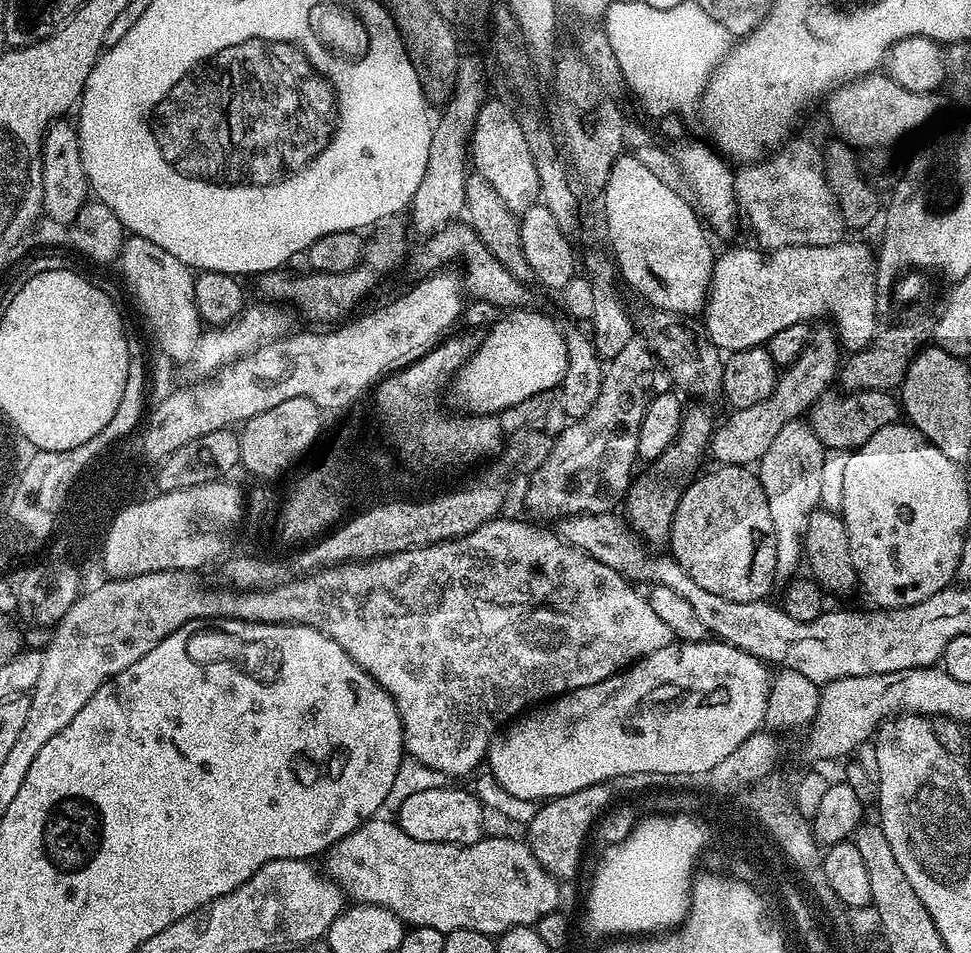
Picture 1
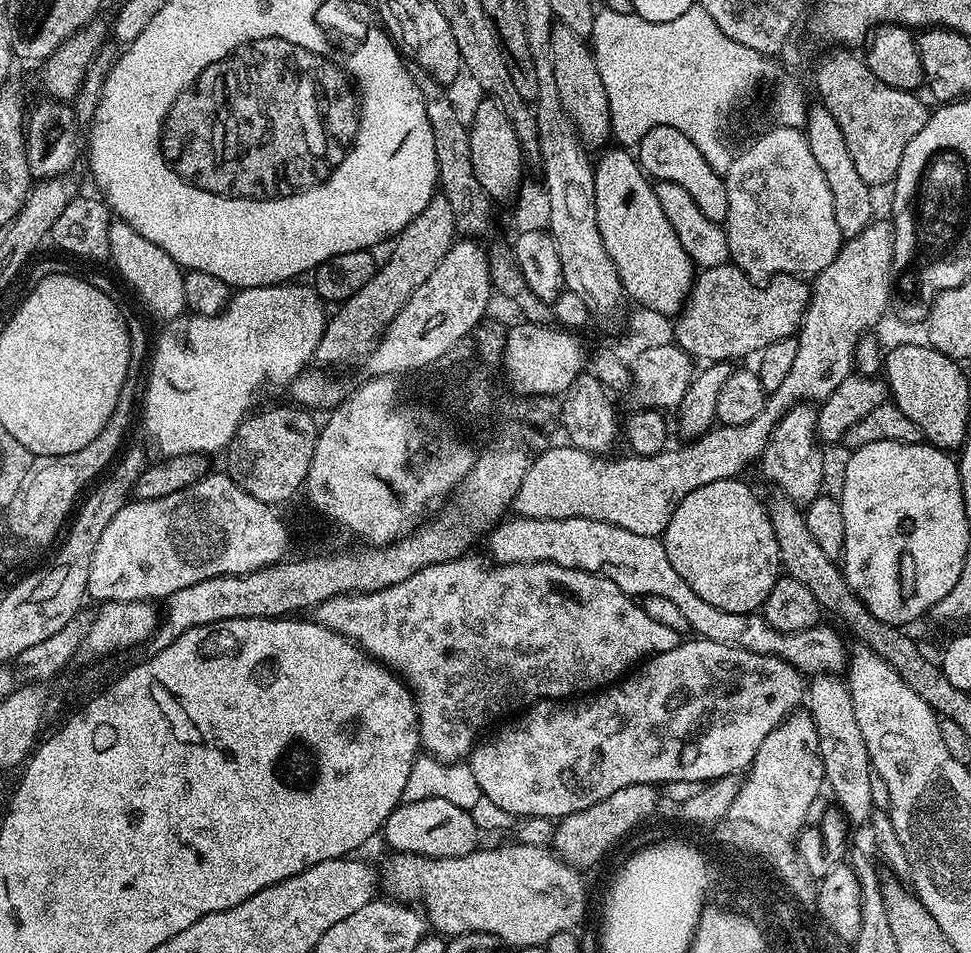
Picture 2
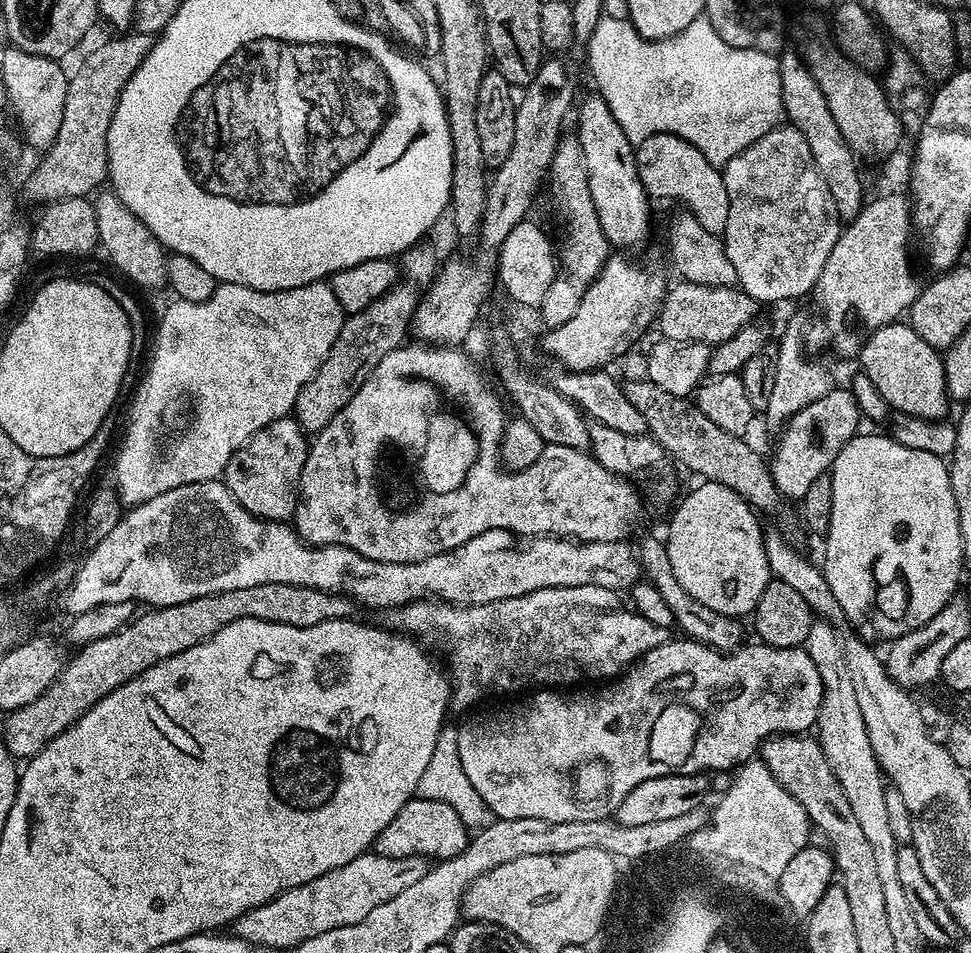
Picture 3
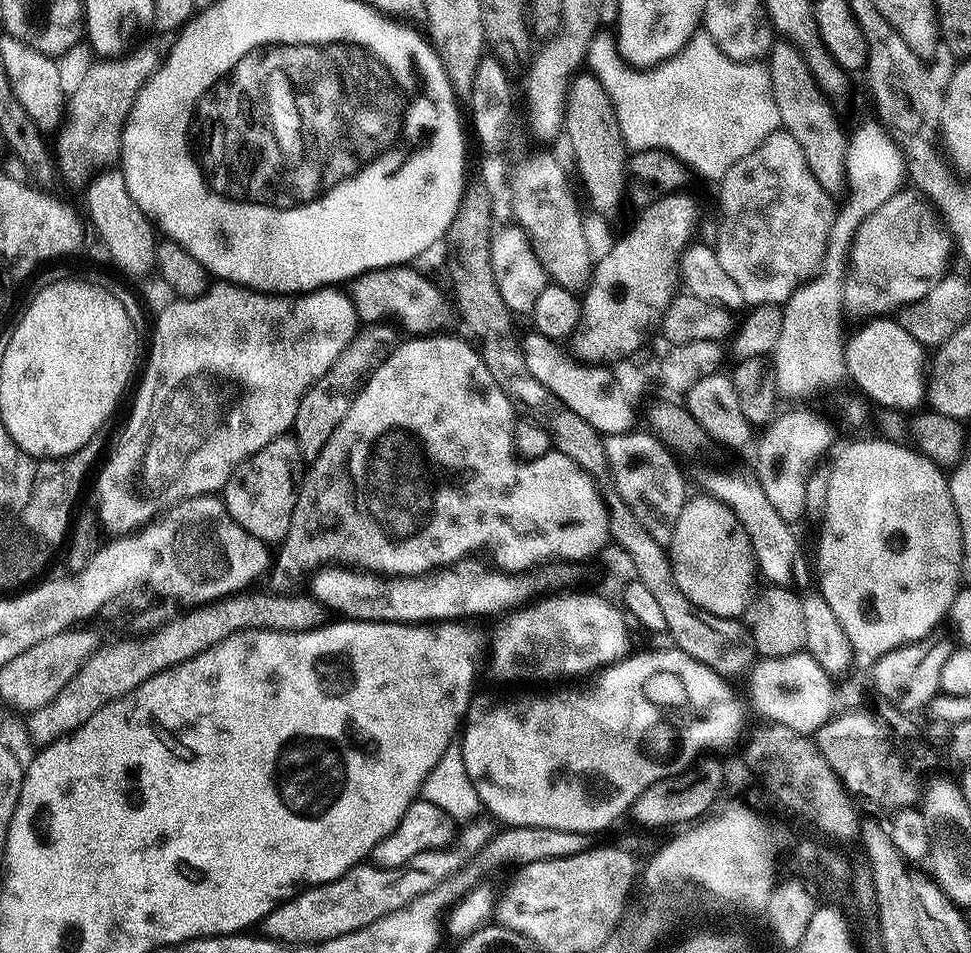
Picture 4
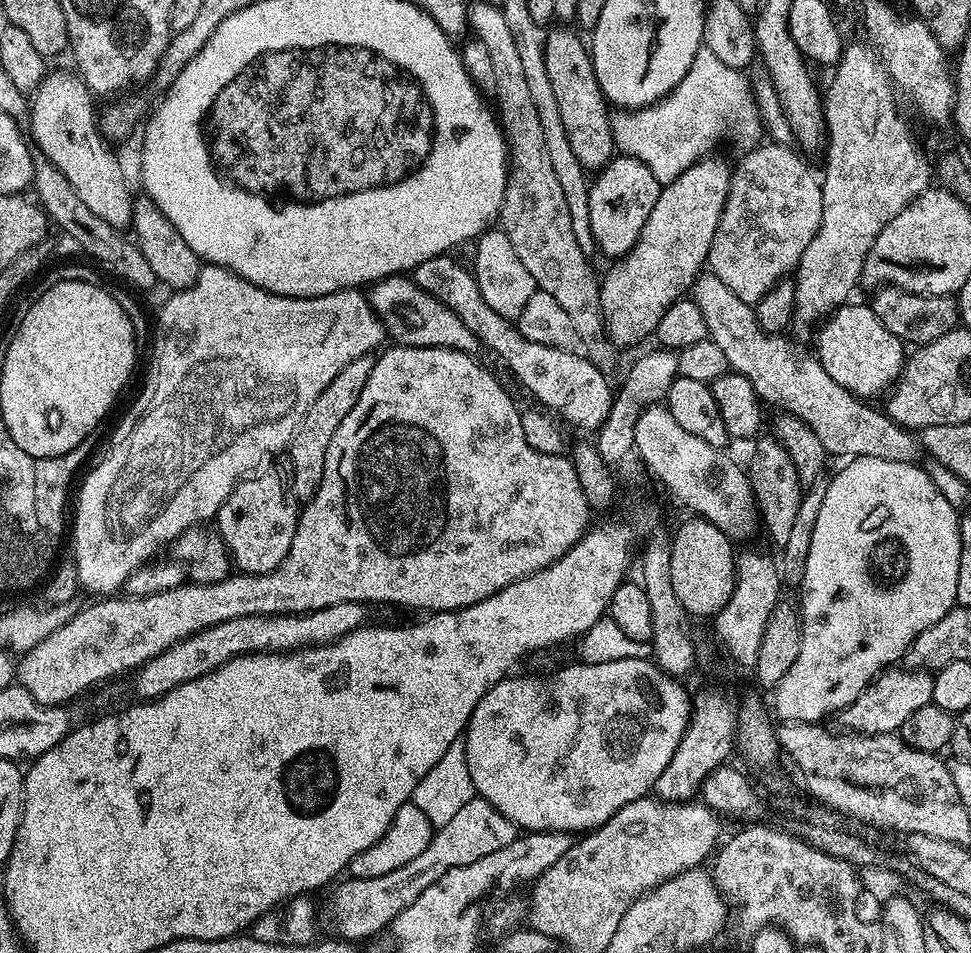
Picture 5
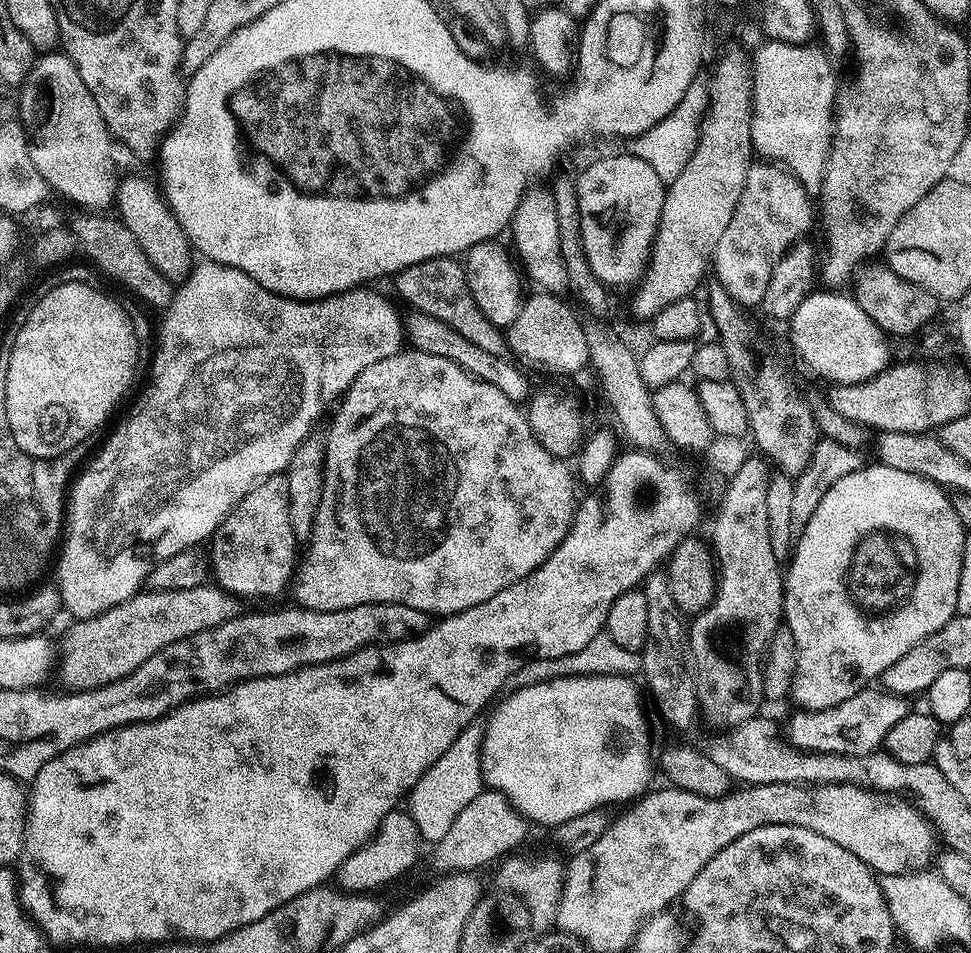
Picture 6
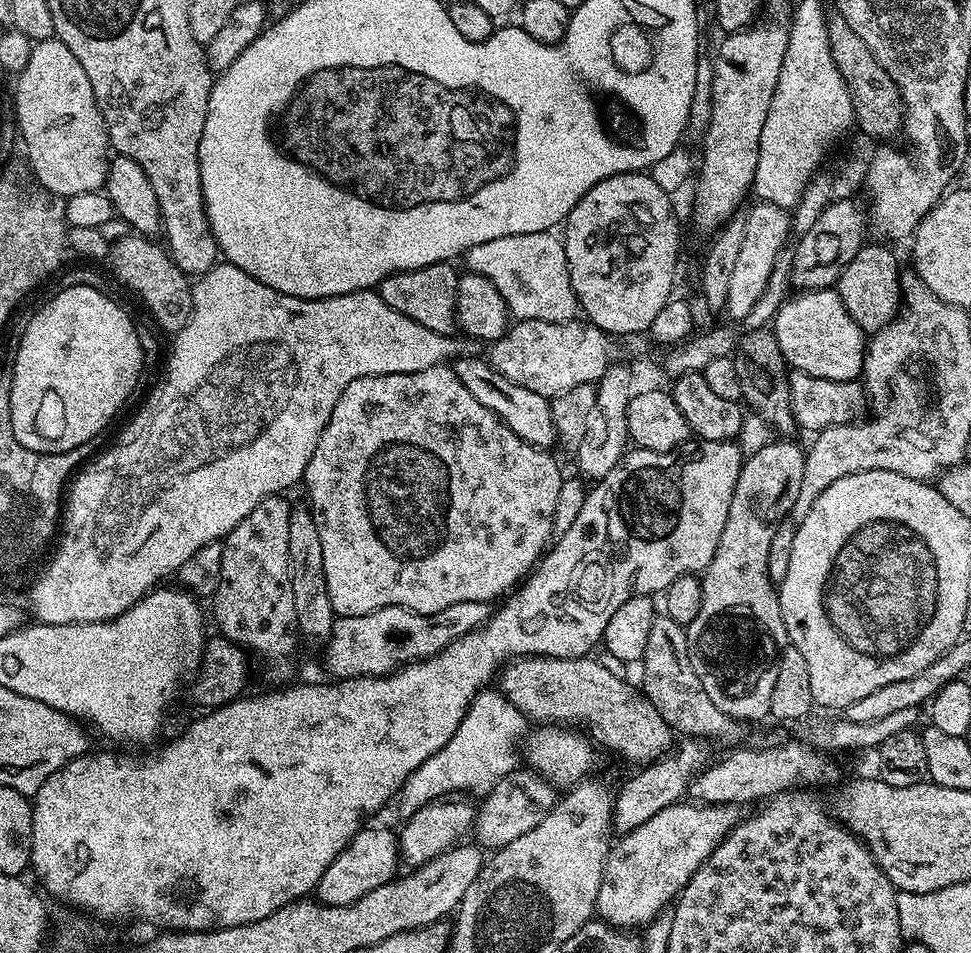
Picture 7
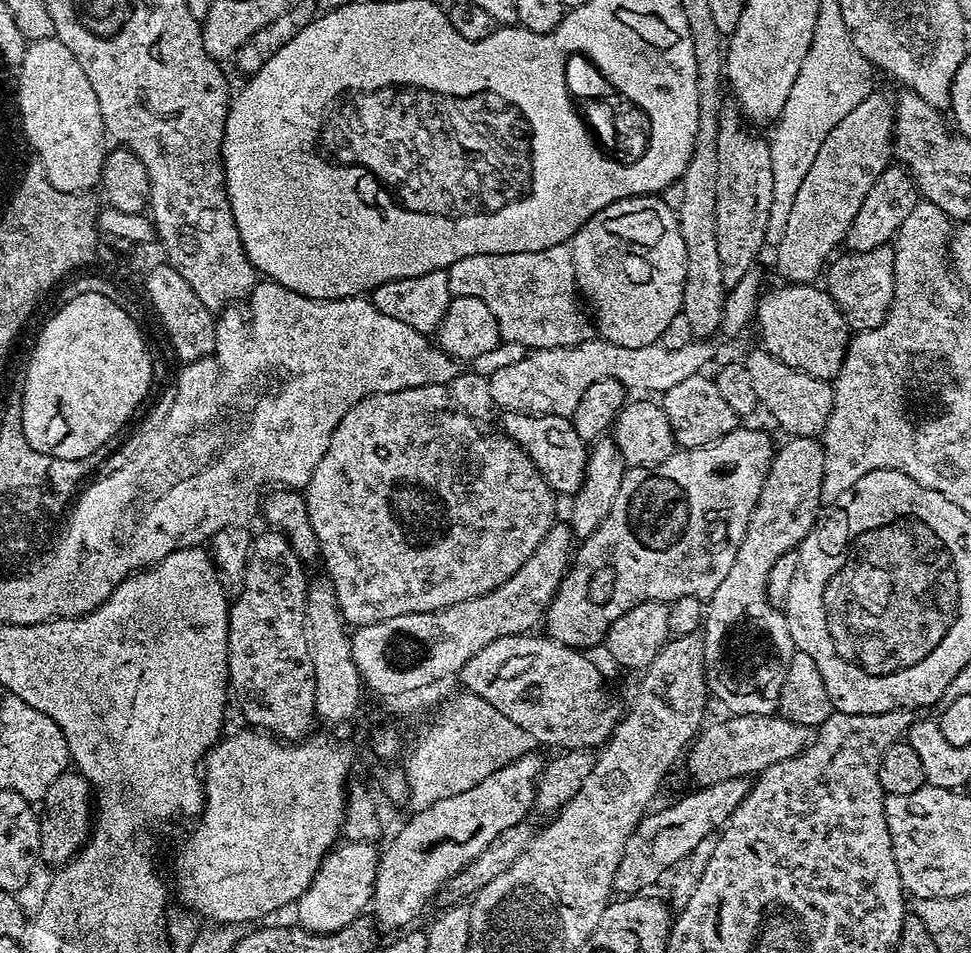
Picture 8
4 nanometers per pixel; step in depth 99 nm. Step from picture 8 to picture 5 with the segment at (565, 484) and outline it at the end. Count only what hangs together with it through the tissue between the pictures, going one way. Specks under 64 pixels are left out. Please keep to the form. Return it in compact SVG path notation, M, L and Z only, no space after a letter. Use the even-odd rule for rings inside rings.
M397 274L375 281L368 297L384 324L385 333L395 345L405 348L453 348L471 356L481 355L482 342L473 334L470 326L466 326L466 322L462 322L462 318L458 318L450 306L422 290L407 275Z

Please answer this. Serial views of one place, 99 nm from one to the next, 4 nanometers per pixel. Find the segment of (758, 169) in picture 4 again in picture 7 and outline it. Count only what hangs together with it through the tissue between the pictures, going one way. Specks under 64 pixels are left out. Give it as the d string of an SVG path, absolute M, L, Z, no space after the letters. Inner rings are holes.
M756 202L753 205L748 216L743 217L742 246L738 249L738 258L734 258L734 270L730 270L726 312L729 312L736 322L743 321L744 316L750 314L750 309L754 302L758 302L762 290L766 290L766 282L777 260L781 259L783 252L780 251L788 240L788 232L790 233L790 216L785 209L763 202Z

